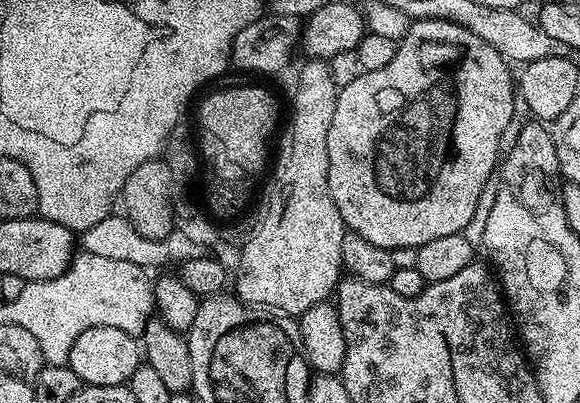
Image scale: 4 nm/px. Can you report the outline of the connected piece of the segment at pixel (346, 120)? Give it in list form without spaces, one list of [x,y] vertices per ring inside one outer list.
[[[421,18],[412,21],[411,27],[407,29],[407,35],[398,41],[397,56],[393,56],[393,61],[385,64],[385,68],[380,70],[364,70],[361,76],[357,76],[357,80],[353,80],[353,84],[345,84],[339,88],[337,96],[337,109],[333,111],[333,124],[329,124],[329,192],[333,196],[333,204],[337,204],[337,212],[341,212],[341,220],[344,227],[350,233],[357,236],[365,236],[365,240],[369,240],[369,244],[377,244],[377,248],[385,248],[392,251],[397,248],[418,248],[429,244],[429,240],[437,240],[441,236],[453,236],[461,234],[465,227],[473,220],[473,214],[477,212],[477,202],[481,200],[481,192],[488,189],[491,173],[496,173],[497,167],[501,162],[501,150],[499,154],[499,145],[503,142],[503,133],[511,126],[511,117],[515,114],[515,102],[517,106],[517,82],[513,77],[512,67],[507,59],[501,56],[501,52],[497,52],[497,48],[493,48],[493,44],[487,44],[481,36],[477,36],[469,28],[465,28],[459,22],[450,22],[449,20],[441,20],[440,18]]]

